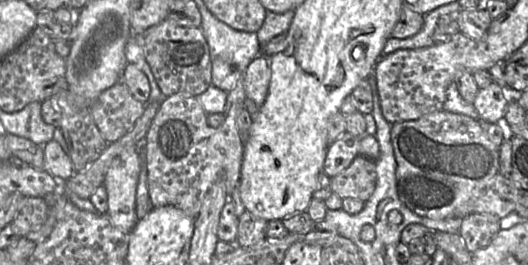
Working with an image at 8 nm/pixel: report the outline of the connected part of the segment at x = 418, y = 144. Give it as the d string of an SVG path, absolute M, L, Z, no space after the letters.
M444 109L417 120L397 122L391 126L391 142L396 159L397 192L413 213L434 220L465 218L473 212L475 199L499 173L499 148L488 138L473 118Z

